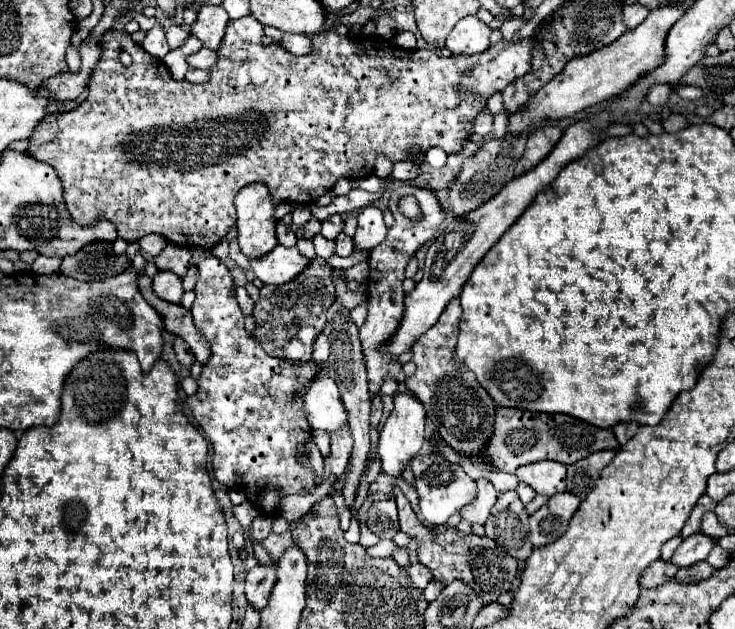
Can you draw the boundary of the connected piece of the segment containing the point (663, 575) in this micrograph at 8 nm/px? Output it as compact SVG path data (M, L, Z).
M655 560L641 576L641 588L657 588L659 584L667 582L669 578L673 578L677 574L677 566L673 562L665 562L665 560Z

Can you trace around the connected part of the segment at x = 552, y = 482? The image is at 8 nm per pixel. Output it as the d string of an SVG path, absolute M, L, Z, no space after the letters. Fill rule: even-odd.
M533 462L527 466L517 468L517 478L525 484L529 484L537 494L555 496L565 490L565 478L567 468L561 462Z

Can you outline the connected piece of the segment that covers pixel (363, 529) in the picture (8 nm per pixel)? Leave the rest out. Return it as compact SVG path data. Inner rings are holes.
M360 521L360 539L359 544L361 544L363 547L367 548L370 546L373 546L378 542L380 538L373 534L367 527L367 524L365 522Z

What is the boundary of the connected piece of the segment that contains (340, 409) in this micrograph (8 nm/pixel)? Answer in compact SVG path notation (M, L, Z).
M321 366L321 372L315 378L315 382L307 386L303 400L305 400L307 420L313 430L325 430L333 436L341 428L349 426L337 384L329 378L325 366Z

